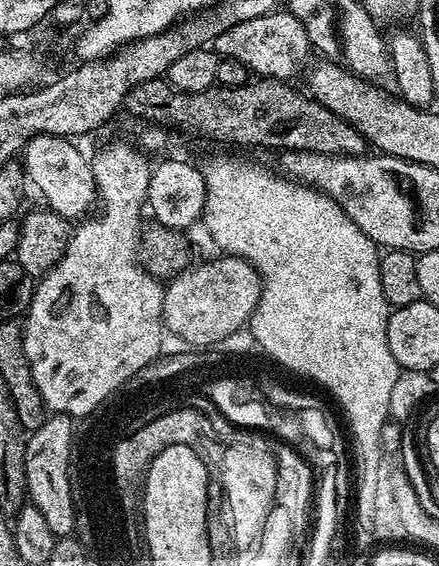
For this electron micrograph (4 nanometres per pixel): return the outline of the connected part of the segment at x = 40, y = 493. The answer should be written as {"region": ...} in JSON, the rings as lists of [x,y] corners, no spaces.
{"region":[[[59,414],[47,415],[47,418],[38,429],[29,433],[26,442],[26,490],[29,503],[44,514],[48,527],[55,538],[60,538],[62,533],[70,526],[69,493],[66,492],[66,444],[73,446],[73,438],[69,436],[66,428],[66,418]]]}

